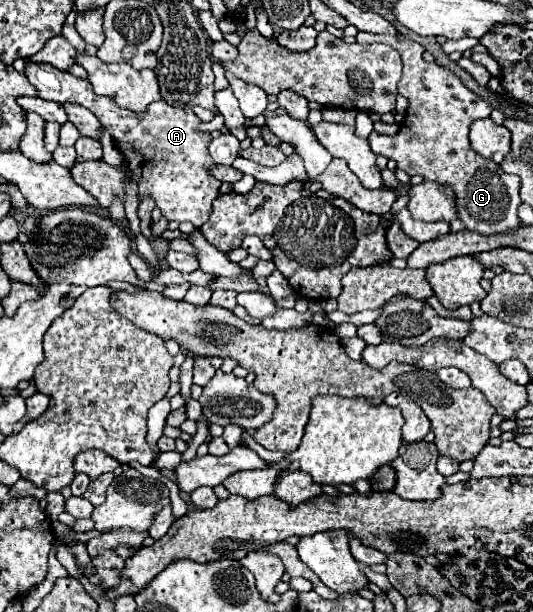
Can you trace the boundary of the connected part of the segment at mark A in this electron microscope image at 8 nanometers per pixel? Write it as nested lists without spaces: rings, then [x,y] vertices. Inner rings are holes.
[[[26,64],[26,78],[38,88],[38,96],[44,100],[54,102],[74,102],[80,104],[100,120],[100,124],[112,134],[114,146],[124,156],[120,166],[110,166],[104,160],[92,162],[78,162],[74,164],[72,178],[84,190],[88,190],[104,208],[110,208],[114,198],[126,200],[126,186],[128,182],[136,182],[138,186],[138,200],[152,198],[156,208],[160,208],[166,220],[176,222],[192,222],[200,228],[210,212],[212,202],[218,198],[220,180],[212,178],[208,168],[214,168],[214,160],[210,158],[208,144],[212,140],[210,132],[198,130],[200,120],[190,108],[176,108],[164,100],[152,102],[146,112],[134,114],[126,108],[120,108],[108,96],[96,96],[92,86],[84,78],[76,78],[70,72],[62,72],[50,64]]]

